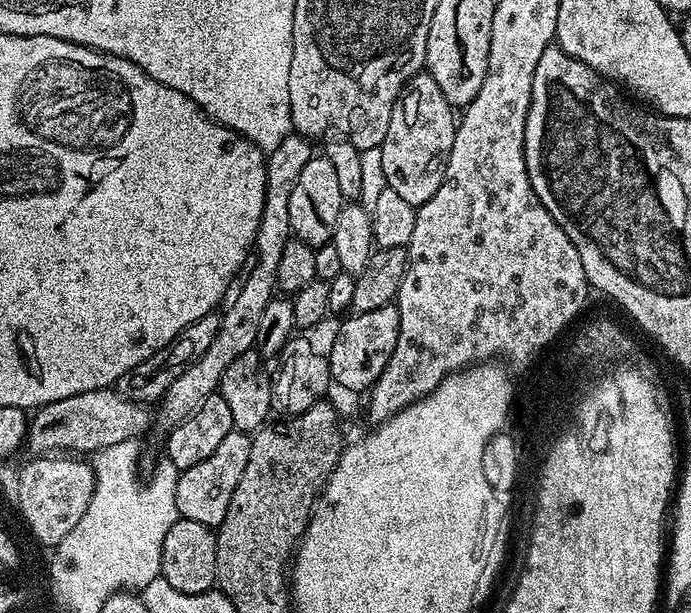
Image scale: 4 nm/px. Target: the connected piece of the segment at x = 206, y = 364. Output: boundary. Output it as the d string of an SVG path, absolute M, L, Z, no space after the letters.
M293 134L287 136L273 152L266 156L266 198L262 206L262 218L258 222L258 234L254 241L254 259L243 277L244 285L236 297L233 295L227 301L226 307L220 312L218 334L214 334L214 342L198 362L189 364L188 368L165 390L158 401L160 407L160 424L164 430L176 428L183 420L190 418L206 398L210 398L220 387L222 374L226 374L226 366L238 358L238 354L253 351L258 338L258 325L262 319L262 310L274 298L277 291L276 274L278 261L282 258L282 246L293 239L290 226L290 194L294 191L294 182L302 175L306 162L310 162L314 155L313 141L307 136Z

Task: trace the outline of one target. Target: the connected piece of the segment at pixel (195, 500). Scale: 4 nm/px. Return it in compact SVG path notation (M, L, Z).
M233 430L226 434L225 440L214 449L210 458L198 462L198 466L183 469L178 476L177 502L183 519L190 522L202 522L202 526L213 530L219 528L230 510L230 498L234 498L234 490L238 482L242 482L242 473L246 470L246 462L250 462L252 436L247 432Z

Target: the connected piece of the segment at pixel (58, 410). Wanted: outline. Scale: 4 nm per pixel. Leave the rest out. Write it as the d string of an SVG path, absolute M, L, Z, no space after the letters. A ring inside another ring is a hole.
M99 388L84 394L72 395L58 402L48 403L37 409L28 427L26 446L36 456L44 456L52 450L70 450L72 454L93 454L108 446L142 436L149 424L149 409L121 396L112 388Z

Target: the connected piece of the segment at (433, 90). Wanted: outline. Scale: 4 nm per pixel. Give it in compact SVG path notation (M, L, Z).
M422 70L400 92L394 110L390 114L390 130L380 144L382 171L390 190L413 206L434 198L434 190L442 186L446 162L454 146L454 134L458 123L454 108L443 97L438 84L427 70Z

